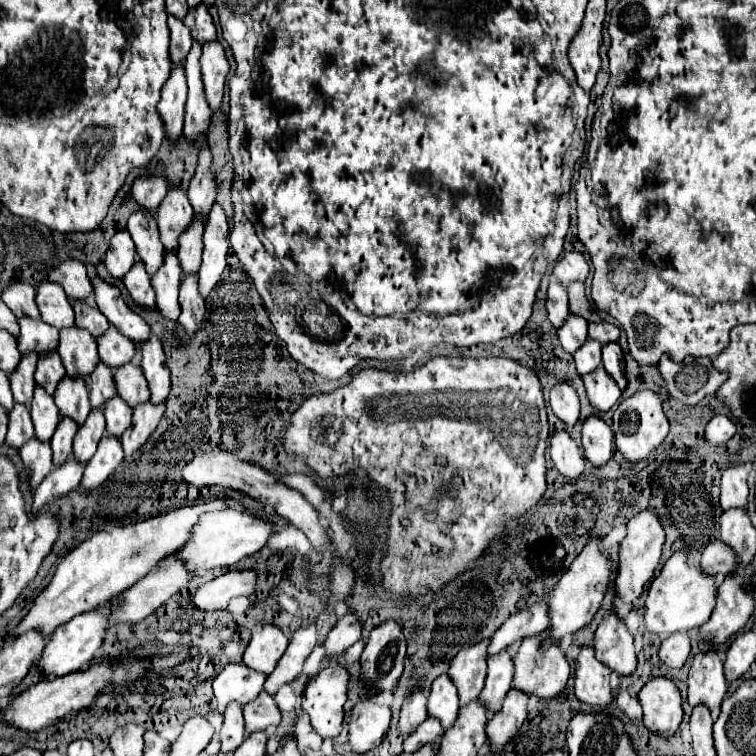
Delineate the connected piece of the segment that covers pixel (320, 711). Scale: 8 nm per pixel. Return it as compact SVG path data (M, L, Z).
M337 663L327 665L319 675L307 681L303 709L309 713L311 725L321 737L337 737L341 731L347 683L349 671Z

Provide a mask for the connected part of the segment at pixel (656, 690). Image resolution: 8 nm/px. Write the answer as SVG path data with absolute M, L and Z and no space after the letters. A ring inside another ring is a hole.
M651 677L639 691L643 723L651 733L673 735L683 719L681 693L667 677Z

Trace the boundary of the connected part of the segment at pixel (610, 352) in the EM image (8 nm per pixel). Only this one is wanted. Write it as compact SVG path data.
M611 341L603 345L603 367L607 369L607 373L611 377L615 377L619 389L623 391L627 385L625 379L625 359L623 359L623 349L619 345L619 341Z

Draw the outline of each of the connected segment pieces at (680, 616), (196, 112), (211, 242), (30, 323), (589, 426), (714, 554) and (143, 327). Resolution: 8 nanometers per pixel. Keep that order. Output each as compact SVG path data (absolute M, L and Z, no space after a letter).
M685 549L675 551L661 573L651 581L649 595L645 599L645 627L661 637L667 637L675 631L689 631L701 627L709 621L717 601L717 577L703 573L699 565L689 563L689 553Z
M193 41L193 47L185 59L185 75L187 75L189 95L187 95L187 105L185 105L183 133L187 135L187 141L195 143L197 147L203 145L205 137L201 133L209 127L209 119L211 119L211 107L209 107L205 91L203 91L199 57L201 57L201 43Z
M215 203L211 211L207 213L205 223L205 249L203 249L203 263L199 269L199 291L203 297L209 295L209 291L217 285L221 279L221 273L227 265L227 251L229 251L229 225L225 209Z
M21 317L17 319L19 323L19 339L17 347L21 353L47 353L57 349L59 341L59 331L53 329L51 325L43 323L41 319L31 319L31 317Z
M589 415L583 421L581 439L583 439L581 443L583 443L585 459L589 459L595 467L601 467L609 461L611 445L613 445L613 431L599 415Z
M713 539L701 557L701 567L707 573L715 573L715 575L729 575L735 569L735 561L737 561L737 553L723 543L721 539Z
M87 263L87 275L93 283L95 291L95 303L101 309L101 313L113 323L123 335L131 337L135 343L145 341L149 337L149 325L143 321L141 315L137 315L129 303L123 299L119 287L103 281L97 275L97 269L93 263Z

